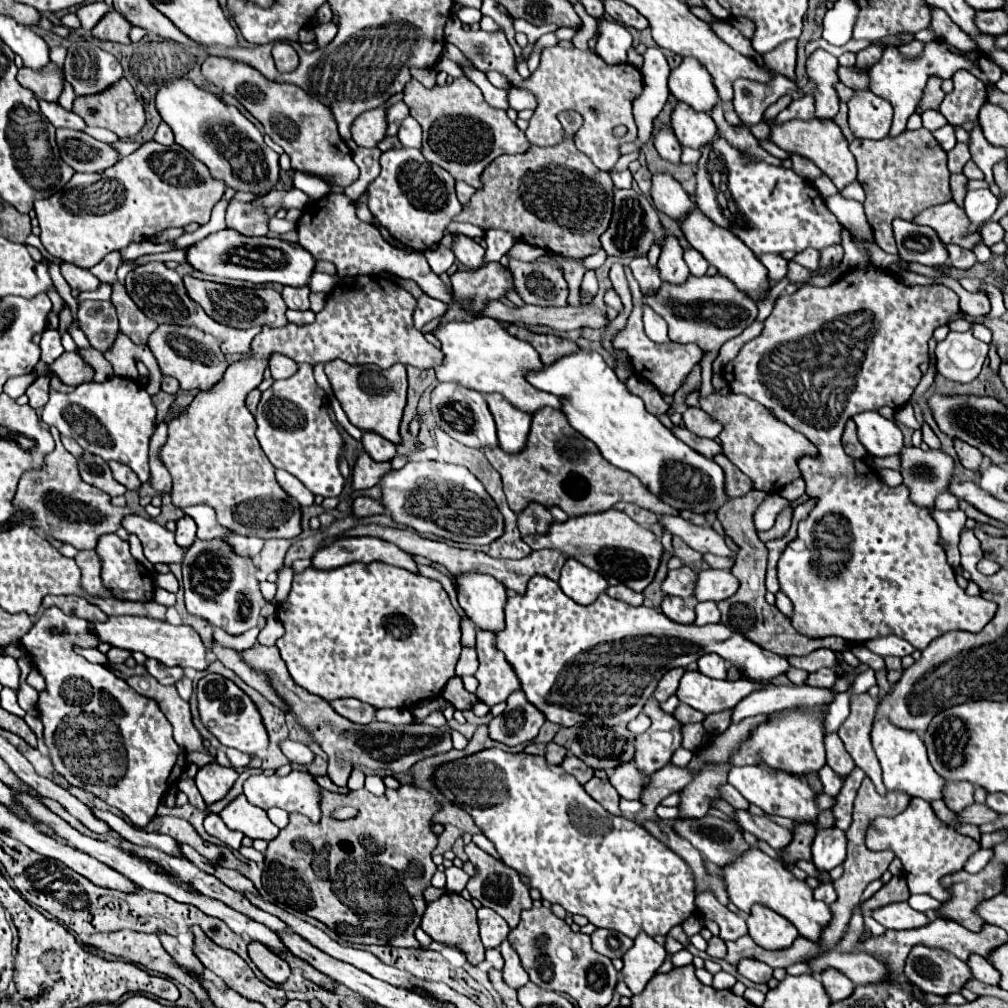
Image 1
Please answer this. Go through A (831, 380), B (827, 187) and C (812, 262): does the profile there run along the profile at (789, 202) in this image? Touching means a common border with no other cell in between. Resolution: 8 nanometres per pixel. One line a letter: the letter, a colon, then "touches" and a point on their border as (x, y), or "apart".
A: touches (832, 212)
B: touches (820, 194)
C: touches (808, 248)

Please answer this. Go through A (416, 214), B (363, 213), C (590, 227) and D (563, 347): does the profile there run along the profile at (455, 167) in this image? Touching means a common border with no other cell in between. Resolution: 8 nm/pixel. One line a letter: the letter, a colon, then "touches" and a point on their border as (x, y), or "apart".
A: touches (437, 165)
B: apart
C: touches (495, 159)
D: apart

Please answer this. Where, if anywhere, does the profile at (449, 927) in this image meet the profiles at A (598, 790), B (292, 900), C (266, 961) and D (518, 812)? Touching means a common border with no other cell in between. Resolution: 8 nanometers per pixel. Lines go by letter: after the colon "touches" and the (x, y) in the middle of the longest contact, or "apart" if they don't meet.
A: apart
B: touches (422, 914)
C: apart
D: apart

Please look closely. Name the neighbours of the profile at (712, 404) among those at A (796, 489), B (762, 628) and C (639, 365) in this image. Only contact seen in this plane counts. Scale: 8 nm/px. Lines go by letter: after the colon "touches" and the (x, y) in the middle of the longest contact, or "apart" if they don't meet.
A: touches (788, 484)
B: touches (762, 489)
C: apart

